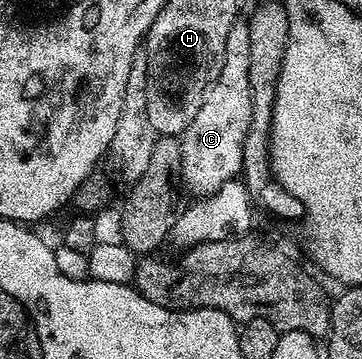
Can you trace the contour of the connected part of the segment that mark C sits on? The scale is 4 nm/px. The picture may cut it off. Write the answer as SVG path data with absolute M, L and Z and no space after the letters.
M236 23L225 39L225 55L219 64L215 82L207 88L201 111L179 137L181 147L182 188L198 199L217 191L227 181L236 180L243 172L245 135L251 122L249 91L249 31L246 24Z

